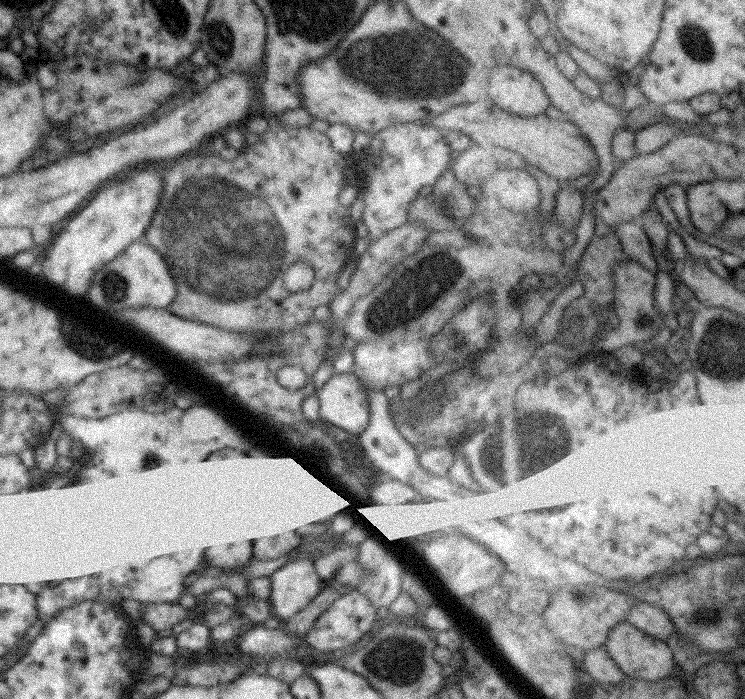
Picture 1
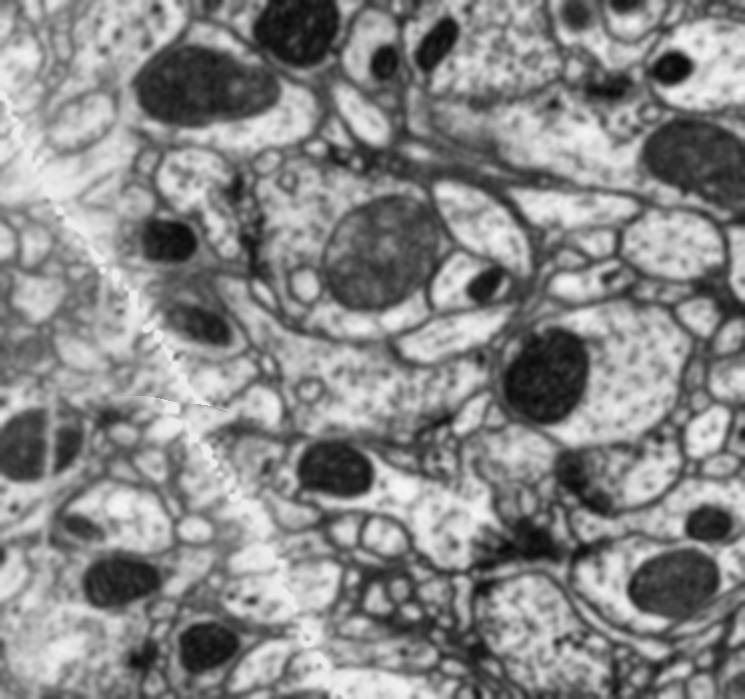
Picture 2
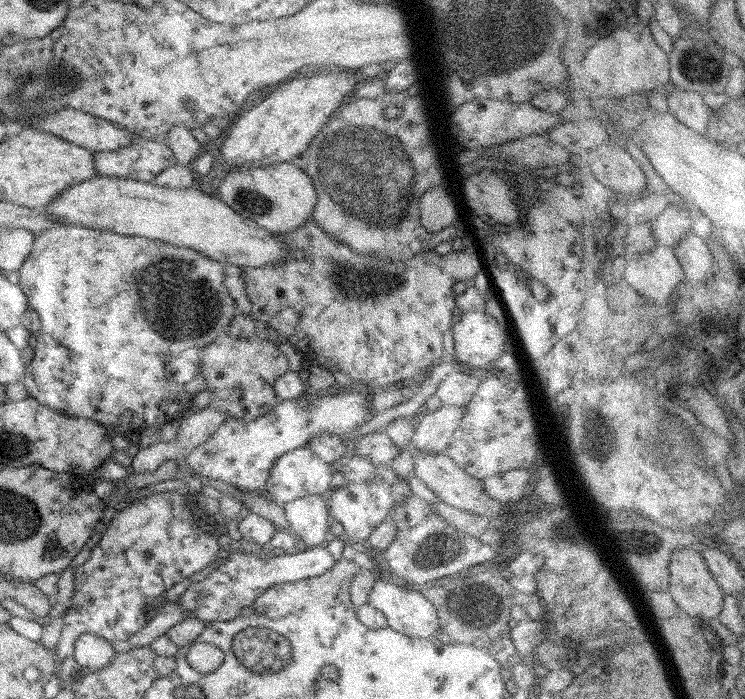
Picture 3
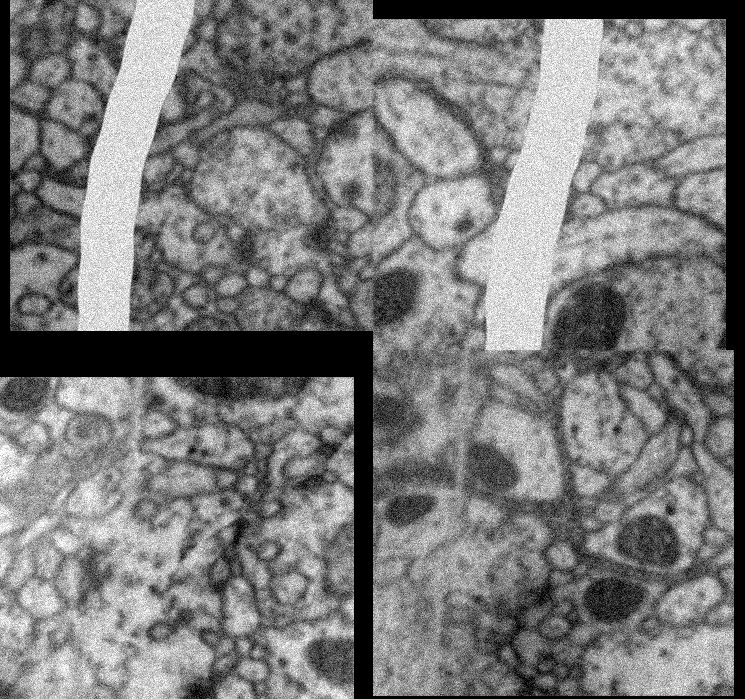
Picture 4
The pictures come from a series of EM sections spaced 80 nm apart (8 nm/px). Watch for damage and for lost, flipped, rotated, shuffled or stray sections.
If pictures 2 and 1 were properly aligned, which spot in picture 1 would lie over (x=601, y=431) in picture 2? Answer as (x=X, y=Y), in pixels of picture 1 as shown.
(x=37, y=370)

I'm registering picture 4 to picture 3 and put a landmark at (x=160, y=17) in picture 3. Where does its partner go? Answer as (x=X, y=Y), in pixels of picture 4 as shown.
(x=616, y=47)

